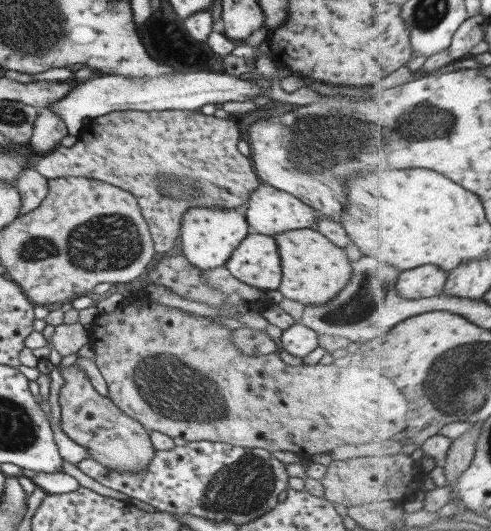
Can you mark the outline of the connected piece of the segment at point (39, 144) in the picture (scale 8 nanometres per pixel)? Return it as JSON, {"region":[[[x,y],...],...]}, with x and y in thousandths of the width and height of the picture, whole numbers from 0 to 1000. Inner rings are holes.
{"region":[[[84,203],[65,232],[63,258],[53,277],[69,290],[90,292],[114,279],[120,264],[136,254],[124,218],[102,205]]]}

